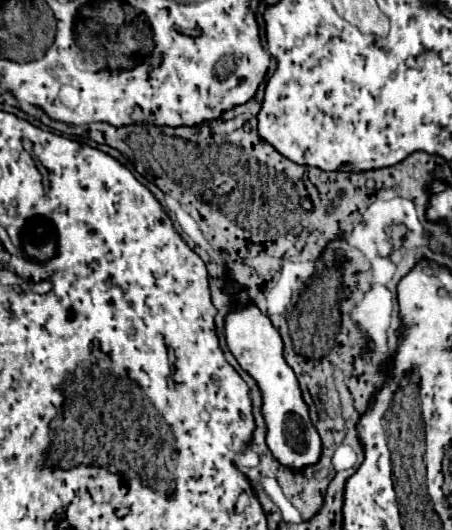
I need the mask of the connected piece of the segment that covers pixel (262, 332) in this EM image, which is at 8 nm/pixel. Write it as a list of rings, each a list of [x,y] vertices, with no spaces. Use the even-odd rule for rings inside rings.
[[[253,302],[237,304],[225,316],[225,340],[239,366],[255,378],[263,392],[267,446],[273,456],[289,468],[303,468],[315,464],[321,456],[321,438],[309,420],[309,410],[301,398],[297,378],[283,358],[283,340],[273,328],[271,320]]]

